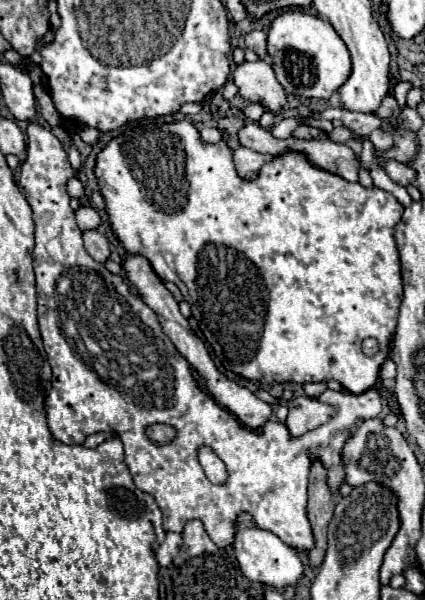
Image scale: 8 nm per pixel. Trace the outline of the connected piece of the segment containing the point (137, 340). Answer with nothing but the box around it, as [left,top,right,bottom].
[18,122,382,552]

